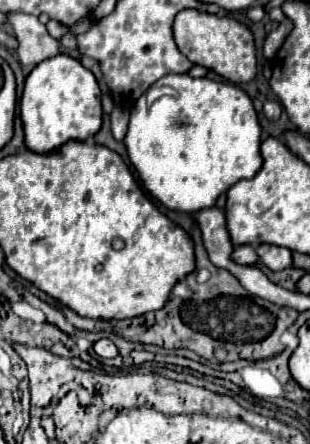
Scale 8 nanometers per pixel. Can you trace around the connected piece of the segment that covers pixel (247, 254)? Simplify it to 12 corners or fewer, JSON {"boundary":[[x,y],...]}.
{"boundary":[[236,246],[232,258],[246,266],[258,262],[254,248]]}

